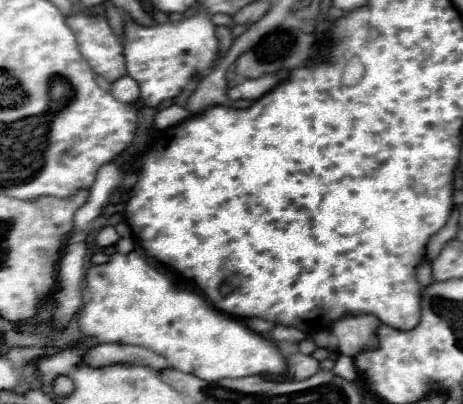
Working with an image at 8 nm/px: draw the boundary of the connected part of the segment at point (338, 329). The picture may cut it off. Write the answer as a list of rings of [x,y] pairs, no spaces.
[[[344,315],[332,323],[332,333],[338,339],[342,355],[354,357],[358,351],[376,345],[376,329],[380,321],[374,315]]]

